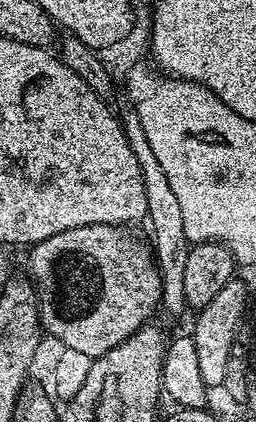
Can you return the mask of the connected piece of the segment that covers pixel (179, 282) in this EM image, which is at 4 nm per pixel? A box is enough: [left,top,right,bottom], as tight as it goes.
[119,108,191,324]

